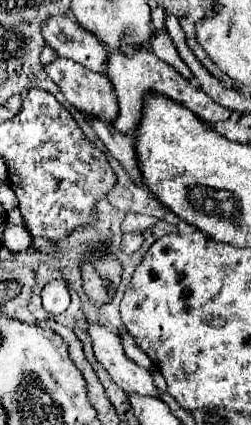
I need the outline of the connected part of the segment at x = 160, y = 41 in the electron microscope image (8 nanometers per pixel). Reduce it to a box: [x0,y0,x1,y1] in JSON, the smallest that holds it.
[150,30,192,78]

